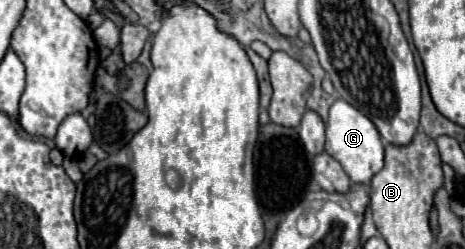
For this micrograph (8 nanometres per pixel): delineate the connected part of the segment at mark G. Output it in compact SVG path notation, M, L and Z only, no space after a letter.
M335 100L331 104L325 134L325 152L343 166L353 184L369 184L369 180L383 168L383 142L375 124L345 100Z

